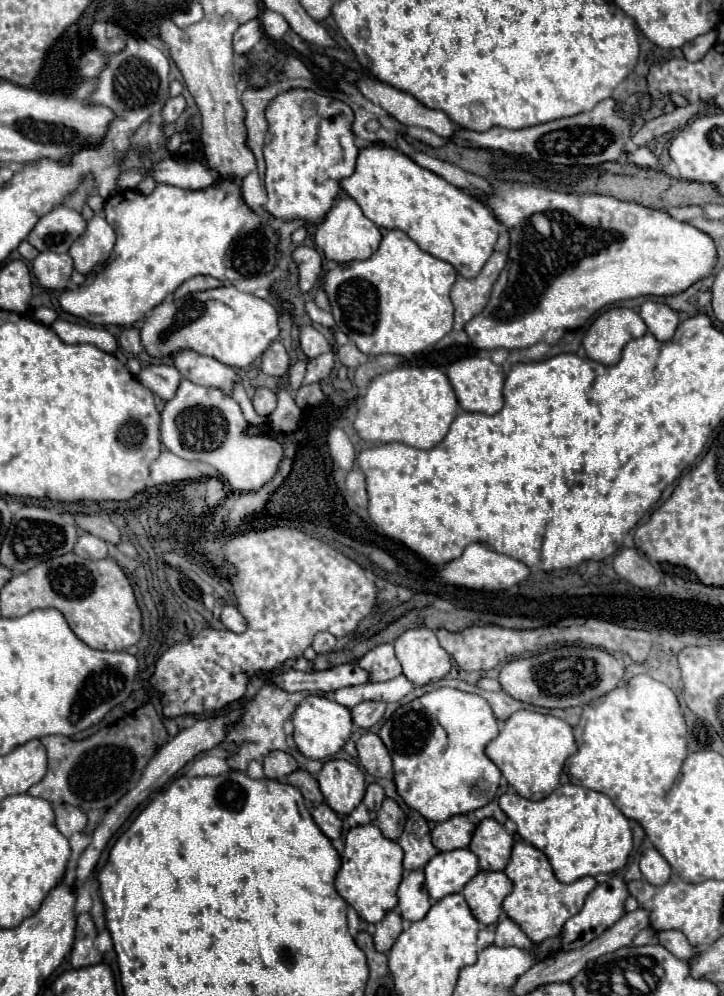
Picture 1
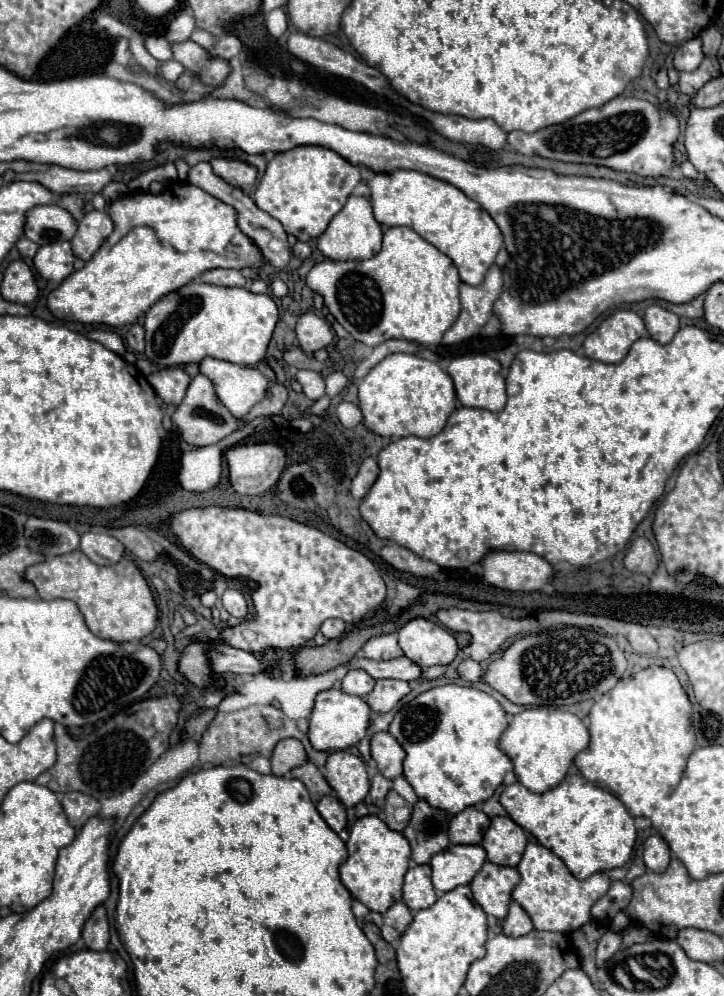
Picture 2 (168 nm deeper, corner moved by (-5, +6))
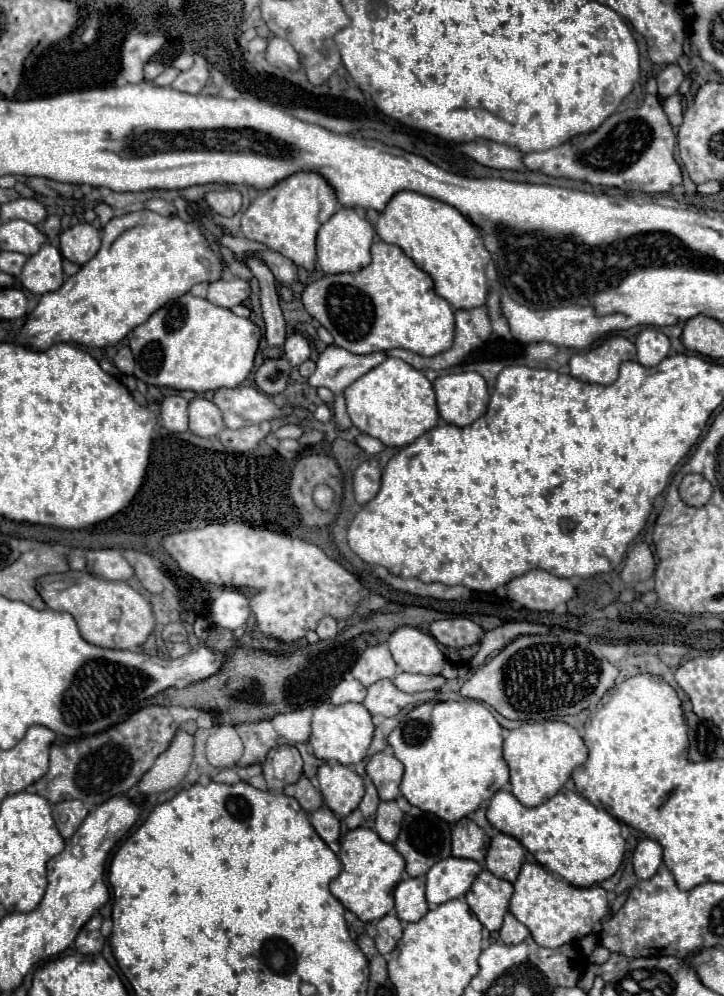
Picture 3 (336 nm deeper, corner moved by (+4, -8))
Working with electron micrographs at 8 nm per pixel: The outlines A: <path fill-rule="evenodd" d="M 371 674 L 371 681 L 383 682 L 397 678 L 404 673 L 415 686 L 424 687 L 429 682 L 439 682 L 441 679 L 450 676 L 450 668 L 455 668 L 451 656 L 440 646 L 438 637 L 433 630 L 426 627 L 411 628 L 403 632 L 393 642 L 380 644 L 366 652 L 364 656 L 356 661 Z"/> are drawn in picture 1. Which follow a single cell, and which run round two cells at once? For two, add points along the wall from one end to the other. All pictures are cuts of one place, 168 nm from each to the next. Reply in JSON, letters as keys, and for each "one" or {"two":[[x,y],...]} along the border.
{"A":{"two":[[392,642],[395,657],[403,672]]}}

